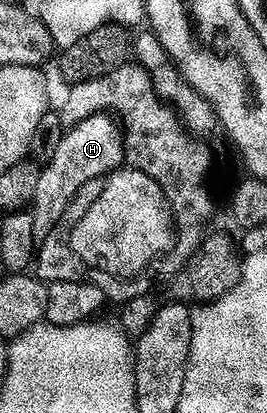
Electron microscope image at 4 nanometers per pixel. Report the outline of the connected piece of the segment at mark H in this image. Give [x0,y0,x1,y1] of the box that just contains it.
[30,114,124,243]

